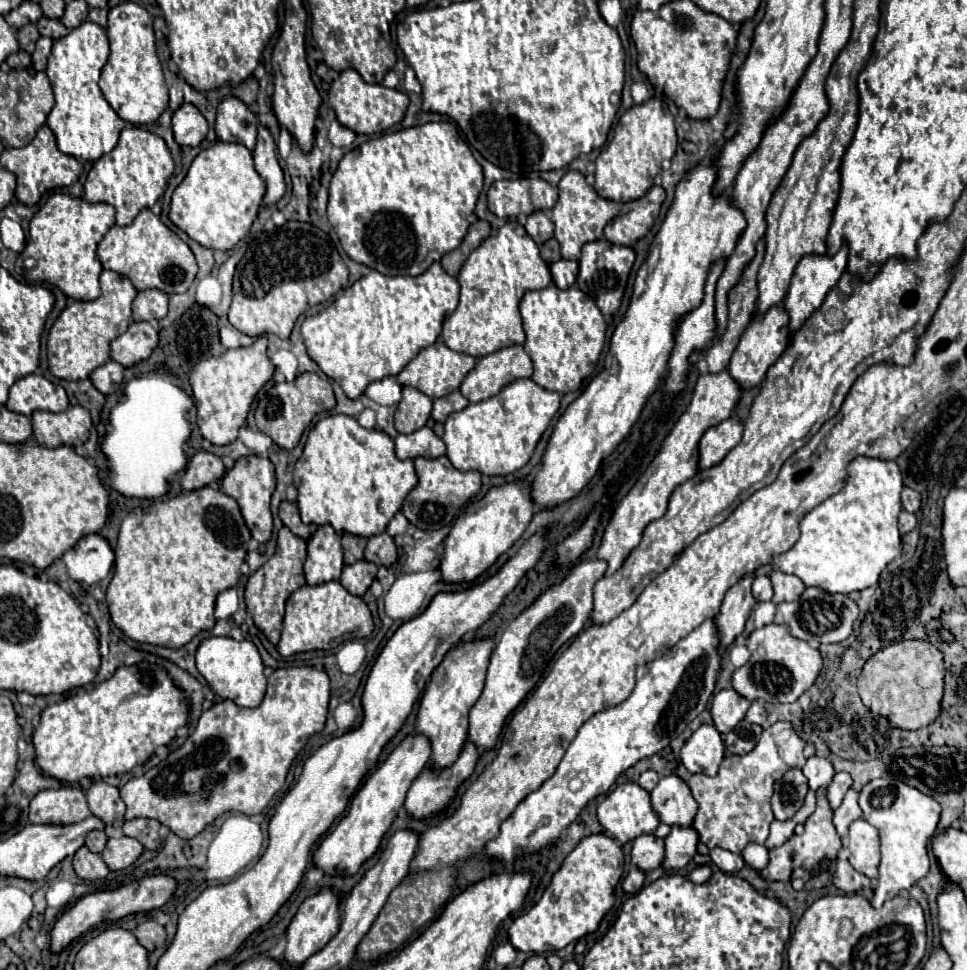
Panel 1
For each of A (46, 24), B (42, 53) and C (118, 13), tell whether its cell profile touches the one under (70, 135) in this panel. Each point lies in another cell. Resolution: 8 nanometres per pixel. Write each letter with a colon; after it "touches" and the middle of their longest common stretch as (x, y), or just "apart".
A: touches (62, 37)
B: touches (49, 56)
C: touches (99, 78)

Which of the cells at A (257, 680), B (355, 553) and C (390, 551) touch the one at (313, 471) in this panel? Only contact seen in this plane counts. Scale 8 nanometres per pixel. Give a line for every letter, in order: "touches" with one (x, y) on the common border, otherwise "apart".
A: apart
B: touches (355, 535)
C: touches (376, 534)

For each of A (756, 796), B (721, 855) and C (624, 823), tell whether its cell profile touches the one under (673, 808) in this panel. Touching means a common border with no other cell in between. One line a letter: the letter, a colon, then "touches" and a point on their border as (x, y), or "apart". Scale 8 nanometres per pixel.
A: touches (694, 800)
B: apart
C: touches (652, 808)

